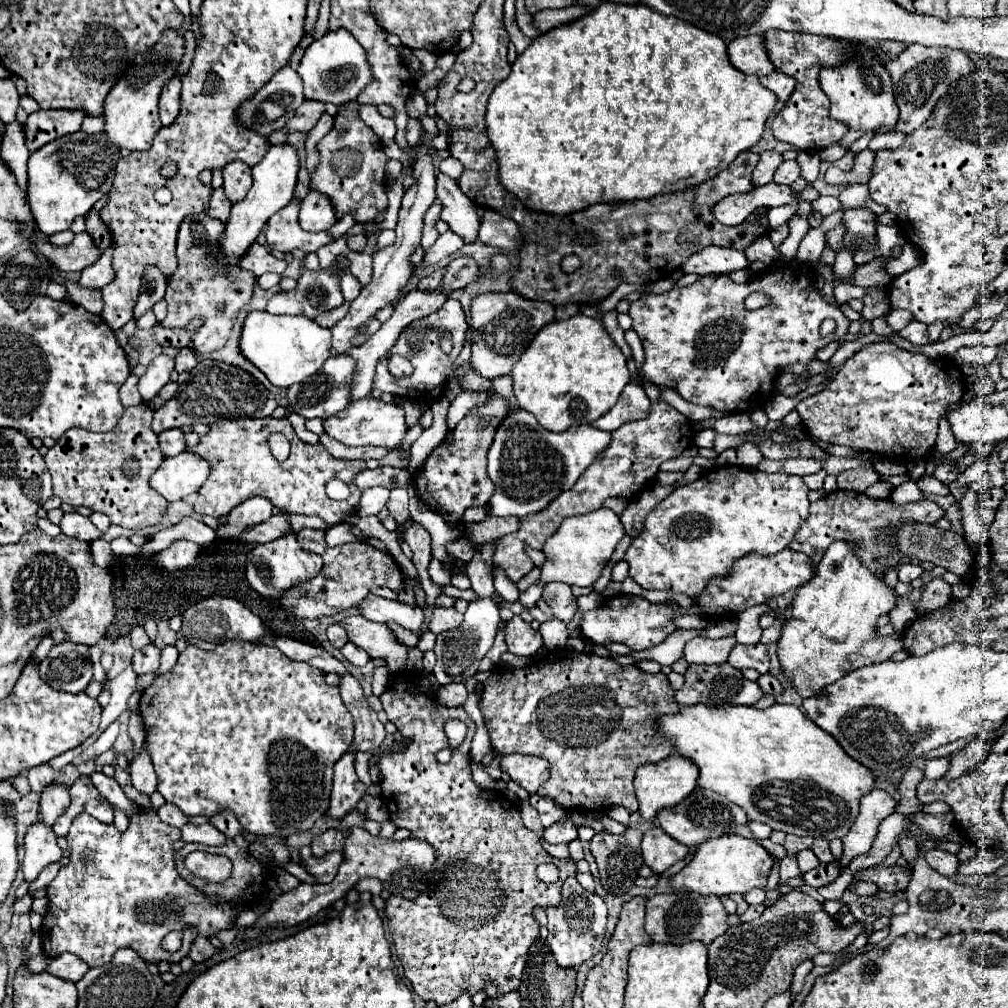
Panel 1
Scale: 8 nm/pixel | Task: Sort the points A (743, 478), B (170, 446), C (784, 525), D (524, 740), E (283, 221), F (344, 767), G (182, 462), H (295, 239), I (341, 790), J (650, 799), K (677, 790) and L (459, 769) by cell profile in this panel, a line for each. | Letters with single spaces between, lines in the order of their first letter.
A C
B
D
E H
F I
G
J K
L

